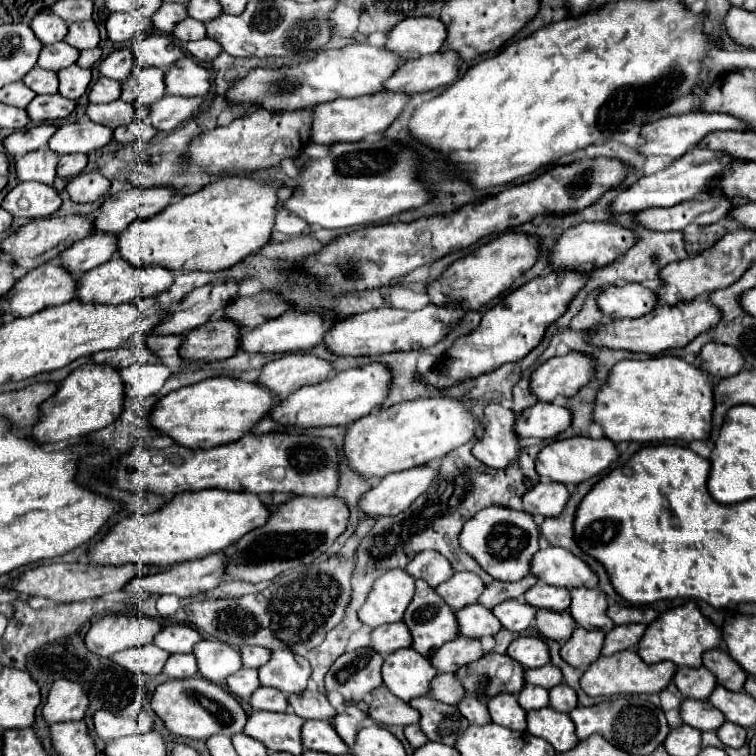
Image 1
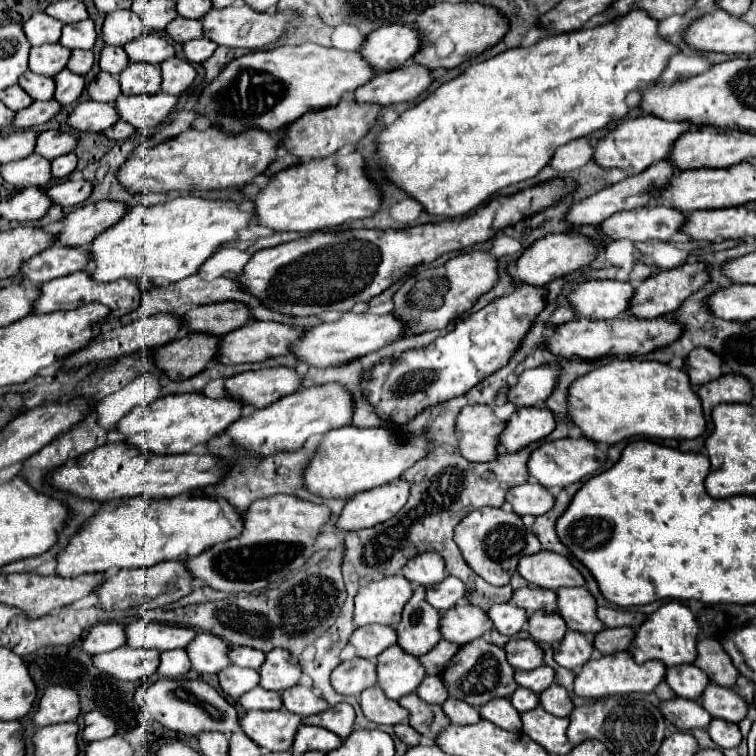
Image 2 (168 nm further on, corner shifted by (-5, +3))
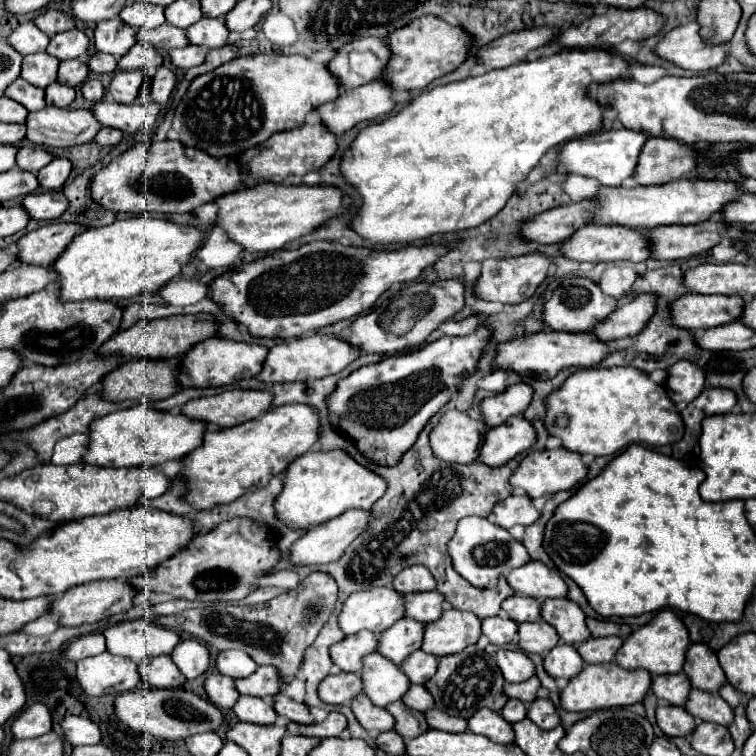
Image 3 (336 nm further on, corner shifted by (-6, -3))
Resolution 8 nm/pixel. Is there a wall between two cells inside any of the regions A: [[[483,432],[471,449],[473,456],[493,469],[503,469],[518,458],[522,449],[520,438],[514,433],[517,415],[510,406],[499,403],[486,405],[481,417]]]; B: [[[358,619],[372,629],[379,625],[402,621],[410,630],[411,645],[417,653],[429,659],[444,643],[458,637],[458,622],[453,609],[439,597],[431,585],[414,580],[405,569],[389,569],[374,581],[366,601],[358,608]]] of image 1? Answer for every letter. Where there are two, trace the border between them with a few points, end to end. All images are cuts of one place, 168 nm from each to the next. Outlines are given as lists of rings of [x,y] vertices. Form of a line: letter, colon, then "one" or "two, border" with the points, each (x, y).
A: one
B: two, border (415, 580), (414, 591), (403, 612), (402, 620)

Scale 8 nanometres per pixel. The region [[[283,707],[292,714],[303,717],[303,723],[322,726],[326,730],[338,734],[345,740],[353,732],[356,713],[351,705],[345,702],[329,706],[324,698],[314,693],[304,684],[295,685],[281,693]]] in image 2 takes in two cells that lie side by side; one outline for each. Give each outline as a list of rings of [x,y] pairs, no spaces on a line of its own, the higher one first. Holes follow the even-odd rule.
[[[304,684],[285,690],[281,693],[281,699],[284,709],[303,718],[323,713],[330,707],[324,698],[316,695],[311,687],[306,687]]]
[[[341,702],[330,706],[323,713],[304,717],[303,723],[322,726],[322,728],[338,734],[339,738],[345,740],[353,732],[356,713],[351,705]]]

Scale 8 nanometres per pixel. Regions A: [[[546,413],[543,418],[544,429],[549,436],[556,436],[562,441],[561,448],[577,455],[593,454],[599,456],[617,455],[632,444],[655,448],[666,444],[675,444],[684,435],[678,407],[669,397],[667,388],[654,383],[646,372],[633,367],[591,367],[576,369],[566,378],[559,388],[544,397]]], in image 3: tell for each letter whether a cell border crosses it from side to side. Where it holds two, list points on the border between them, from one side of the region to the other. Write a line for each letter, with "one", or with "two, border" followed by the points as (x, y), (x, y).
A: one

